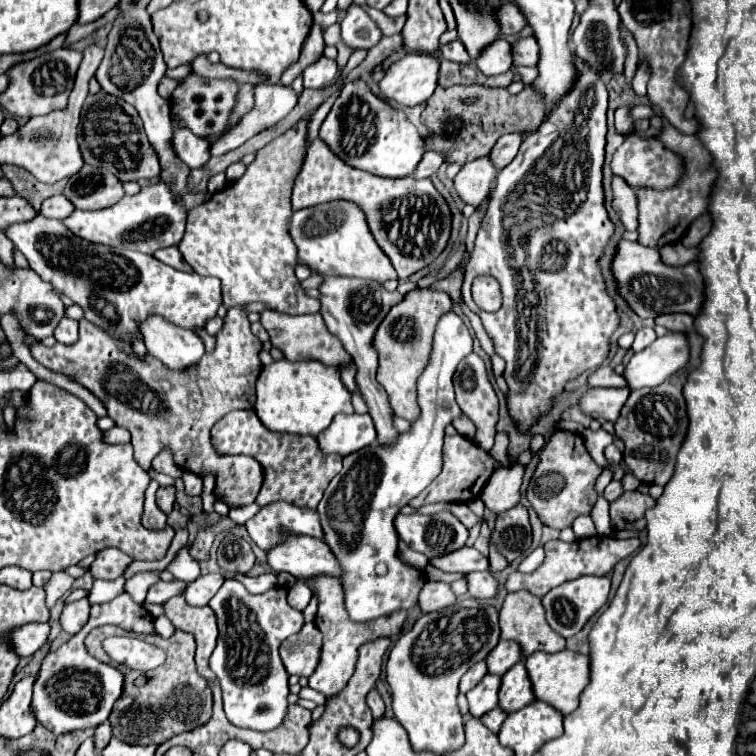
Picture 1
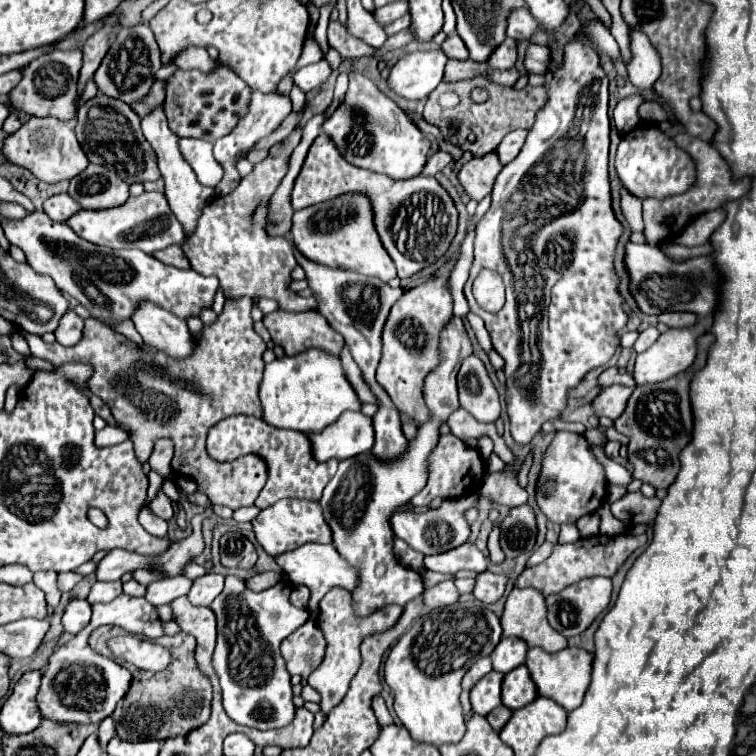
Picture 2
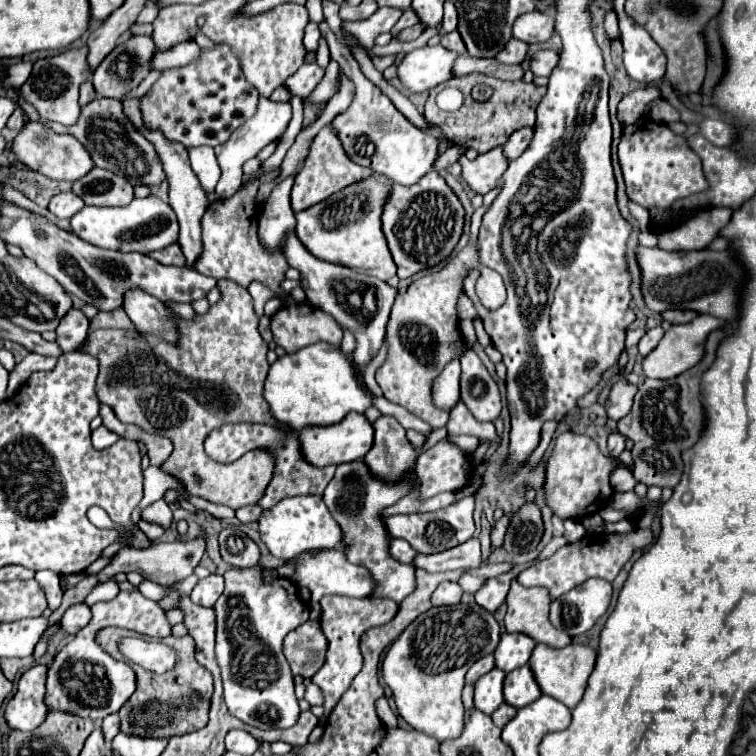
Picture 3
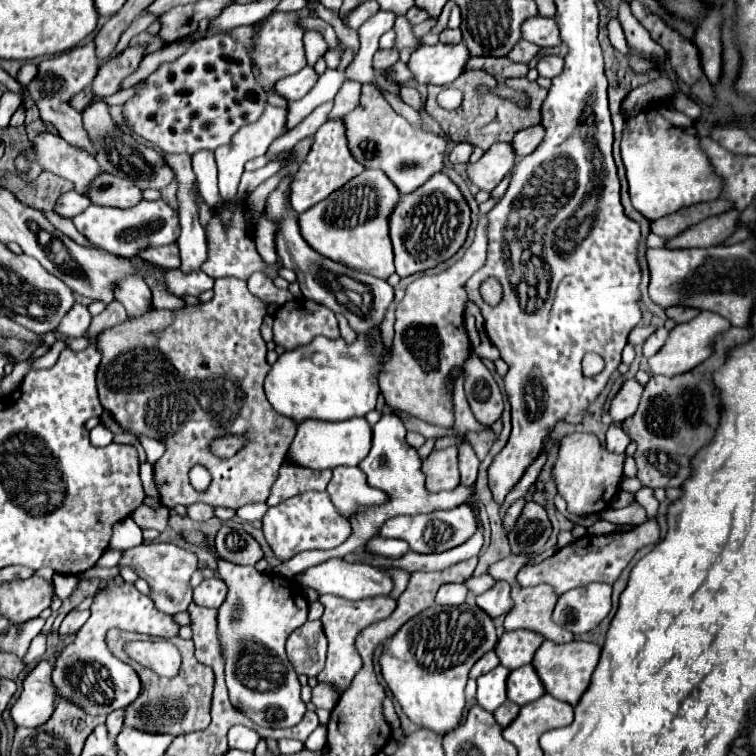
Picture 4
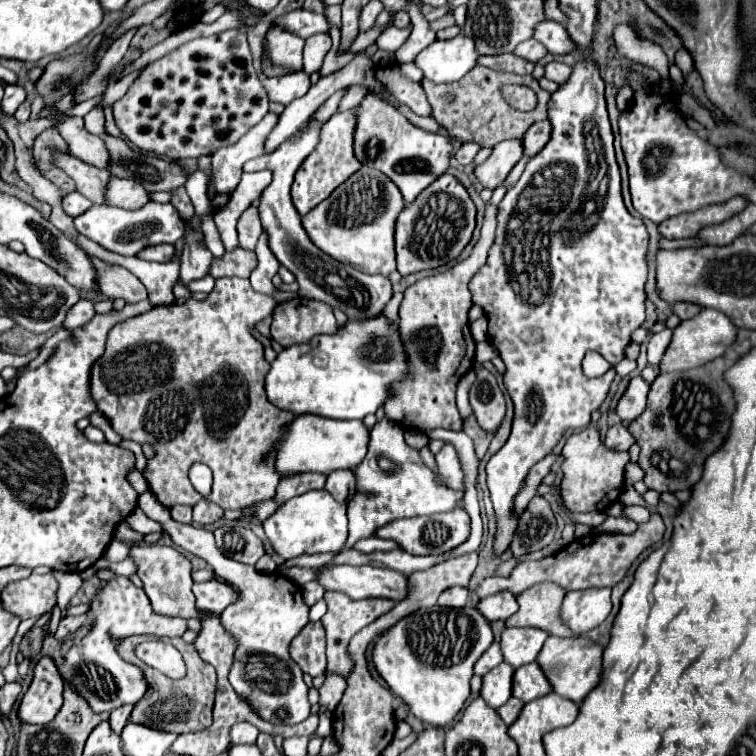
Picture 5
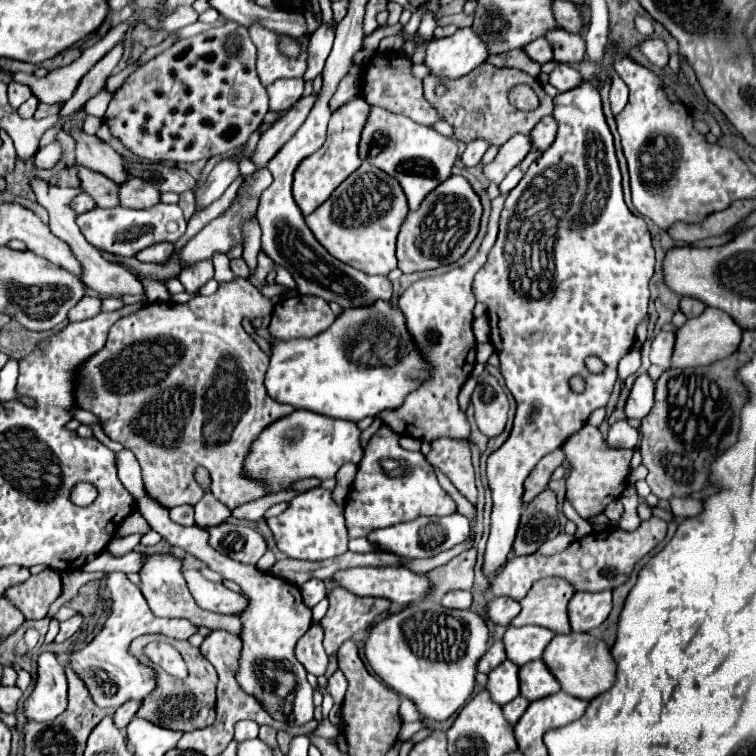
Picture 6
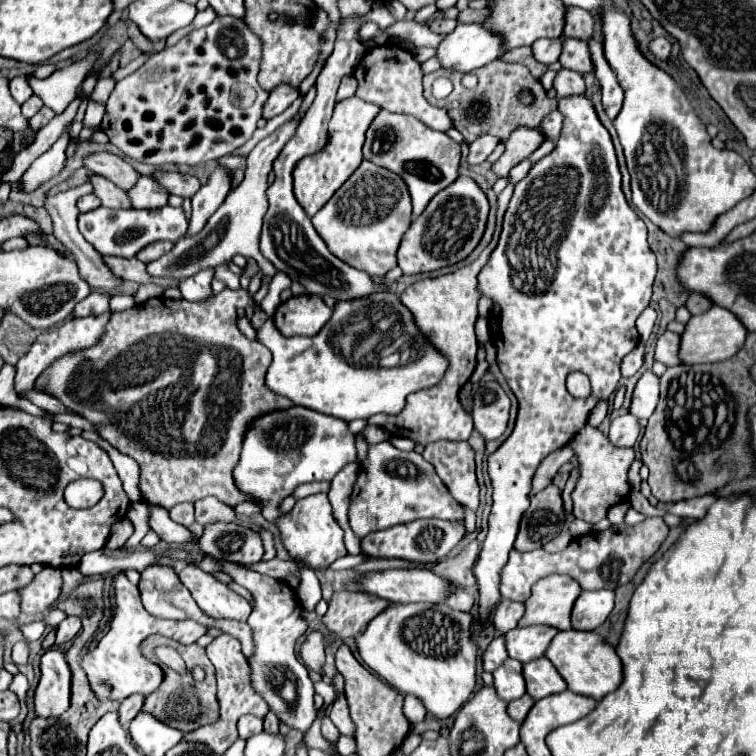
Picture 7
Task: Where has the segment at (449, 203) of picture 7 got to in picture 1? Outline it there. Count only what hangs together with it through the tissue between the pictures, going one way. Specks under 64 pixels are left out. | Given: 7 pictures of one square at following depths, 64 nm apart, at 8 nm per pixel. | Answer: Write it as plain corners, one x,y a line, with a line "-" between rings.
312,140
308,154
304,158
302,170
294,182
292,208
302,210
316,204
348,200
354,202
368,220
368,228
380,246
380,250
390,258
400,280
426,268
444,250
450,238
450,210
446,200
438,194
432,182
406,178
380,178
364,170
356,170
344,164
322,140

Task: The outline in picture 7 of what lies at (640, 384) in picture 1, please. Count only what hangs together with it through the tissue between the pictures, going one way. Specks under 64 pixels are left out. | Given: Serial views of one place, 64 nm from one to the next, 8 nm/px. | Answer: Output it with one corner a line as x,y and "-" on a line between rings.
712,306
704,314
692,316
688,320
688,324
680,336
680,352
678,352
680,362
692,366
692,364
710,364
710,362
726,360
742,348
746,334
748,334
748,330
728,310
724,310
720,306

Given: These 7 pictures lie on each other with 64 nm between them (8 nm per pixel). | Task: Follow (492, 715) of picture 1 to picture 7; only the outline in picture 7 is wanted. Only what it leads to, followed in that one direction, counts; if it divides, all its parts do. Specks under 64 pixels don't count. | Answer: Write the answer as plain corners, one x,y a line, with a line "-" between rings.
524,694
524,696
518,698
518,700
508,702
508,716
510,716
512,720
516,720
516,722
522,722
522,720
526,718
528,710
532,708
532,704
534,704
534,700
532,700
528,694

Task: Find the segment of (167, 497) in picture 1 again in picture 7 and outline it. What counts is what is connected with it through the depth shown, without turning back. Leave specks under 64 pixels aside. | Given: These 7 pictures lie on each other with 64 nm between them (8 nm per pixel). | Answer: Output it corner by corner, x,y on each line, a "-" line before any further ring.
128,518
120,520
120,524
116,524
116,528
112,530
112,536
108,538
106,546
108,548
120,548
132,536
132,532
134,532
134,524

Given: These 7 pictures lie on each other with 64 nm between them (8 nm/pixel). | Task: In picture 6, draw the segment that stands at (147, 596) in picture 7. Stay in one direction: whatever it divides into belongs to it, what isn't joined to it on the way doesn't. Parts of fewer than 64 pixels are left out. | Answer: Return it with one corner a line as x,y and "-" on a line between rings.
156,552
156,554
144,554
144,564
140,570
139,588
146,600
148,606
156,616
164,618
186,618
196,626
206,626
206,628
224,628
232,634
240,634
240,620
236,616
224,616
224,614
214,614
198,608
198,604
192,600
192,594
188,590
186,578
182,574
182,560
176,558
170,552

